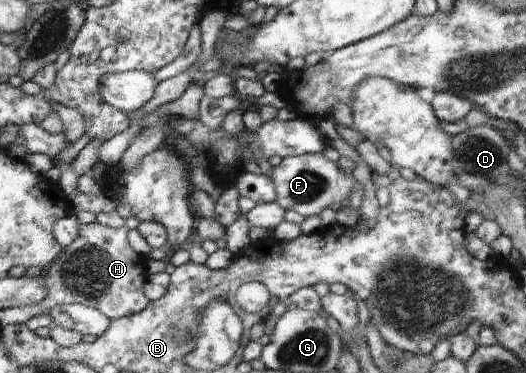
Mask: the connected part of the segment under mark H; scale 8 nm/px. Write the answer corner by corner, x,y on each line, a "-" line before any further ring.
93,222
79,224
77,237
67,246
62,248
59,257
44,270
42,282
47,288
47,295
40,303
45,309
53,309
58,305
80,303
99,310
110,320
130,316
143,311
150,302
144,292
147,278
146,259
137,254
127,242
127,226
114,228

